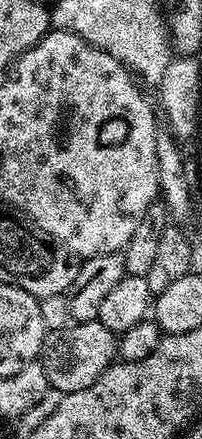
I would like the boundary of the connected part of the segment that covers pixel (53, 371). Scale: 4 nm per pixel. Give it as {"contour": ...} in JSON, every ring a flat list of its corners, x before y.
{"contour":[[98,319,81,323,69,322,66,328,46,331,41,347,40,362,47,370,49,386,63,394,75,390,87,390,99,374,103,374,118,359,118,333,112,332]]}

